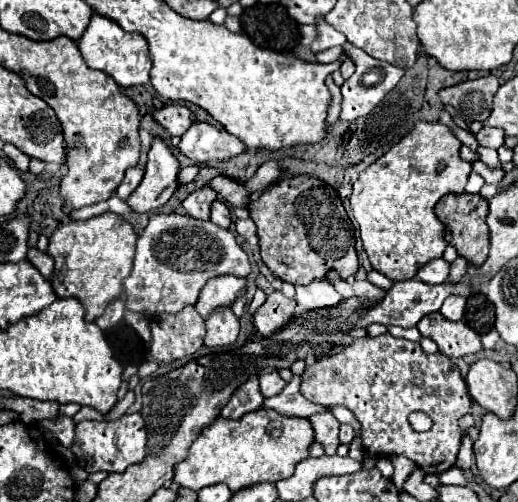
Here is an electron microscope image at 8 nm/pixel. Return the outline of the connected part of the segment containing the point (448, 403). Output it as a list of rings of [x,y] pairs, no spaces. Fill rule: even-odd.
[[[389,333],[355,339],[341,353],[307,365],[301,375],[301,393],[319,405],[347,407],[361,423],[361,439],[367,455],[405,455],[423,473],[433,475],[455,465],[461,447],[457,421],[471,411],[467,385],[461,379],[459,367],[449,357],[441,353],[425,355],[419,343],[391,337]],[[413,411],[427,413],[433,427],[417,433],[407,419]]]

